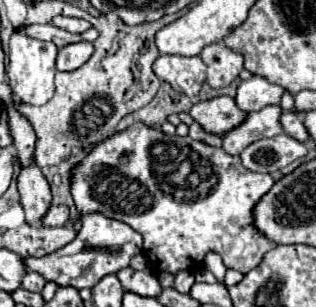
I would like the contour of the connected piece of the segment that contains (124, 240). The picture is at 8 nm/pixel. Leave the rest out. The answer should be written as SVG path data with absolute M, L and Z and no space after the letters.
M99 213L83 215L81 223L83 223L81 231L69 245L39 259L29 257L25 261L27 269L41 273L47 281L55 281L61 287L73 285L77 289L83 289L83 287L95 287L95 283L101 277L117 273L119 269L129 265L129 259L133 255L141 253L141 235L135 229L131 229L127 223L103 217Z

